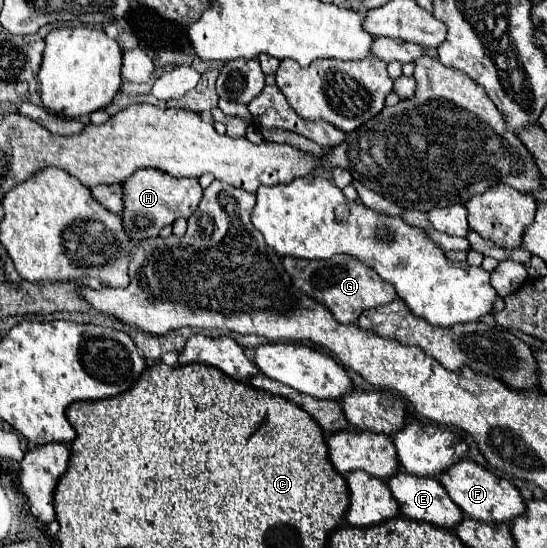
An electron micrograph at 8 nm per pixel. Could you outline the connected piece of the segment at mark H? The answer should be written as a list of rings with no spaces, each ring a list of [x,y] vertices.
[[[143,168],[133,174],[125,182],[125,212],[123,212],[123,226],[133,240],[147,240],[157,238],[161,228],[173,226],[179,218],[191,218],[197,212],[201,202],[201,186],[197,178],[173,178],[161,170]]]

